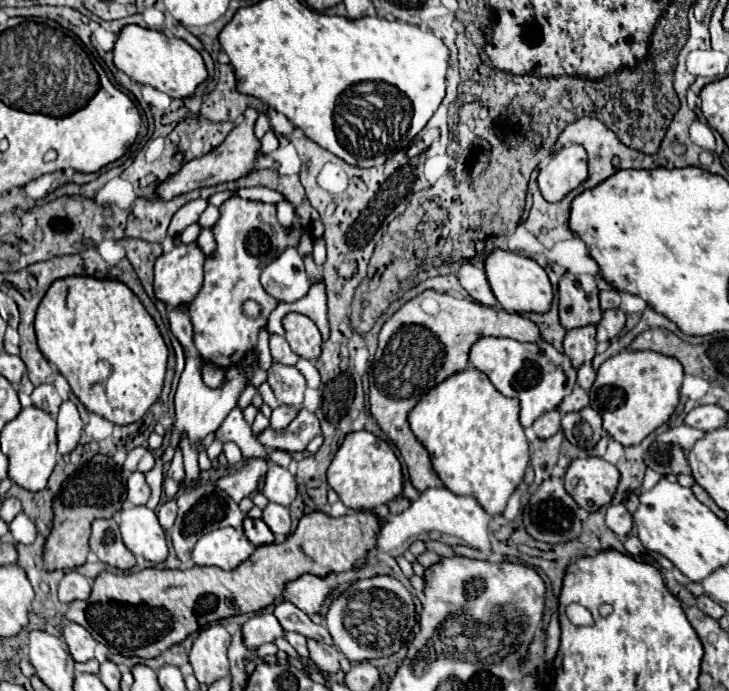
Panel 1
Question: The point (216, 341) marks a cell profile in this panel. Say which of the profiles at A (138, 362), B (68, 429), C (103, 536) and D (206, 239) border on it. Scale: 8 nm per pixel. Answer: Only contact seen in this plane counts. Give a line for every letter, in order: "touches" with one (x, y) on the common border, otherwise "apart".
A: apart
B: apart
C: apart
D: touches (215, 243)

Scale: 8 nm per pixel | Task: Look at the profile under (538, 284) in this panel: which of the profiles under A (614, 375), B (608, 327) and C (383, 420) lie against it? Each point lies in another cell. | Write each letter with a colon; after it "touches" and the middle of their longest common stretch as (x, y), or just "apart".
A: apart
B: apart
C: touches (508, 311)

